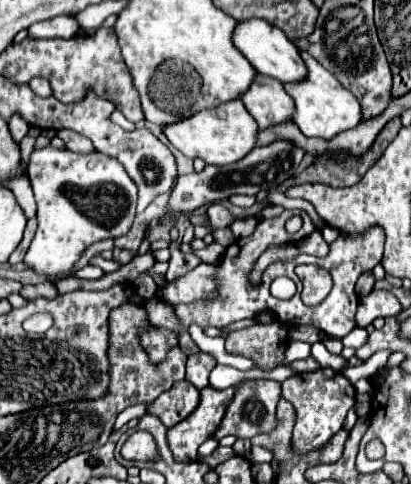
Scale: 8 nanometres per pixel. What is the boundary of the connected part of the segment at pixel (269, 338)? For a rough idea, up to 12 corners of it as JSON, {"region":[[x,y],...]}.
{"region":[[253,324],[227,336],[227,352],[265,372],[285,356],[287,326]]}

